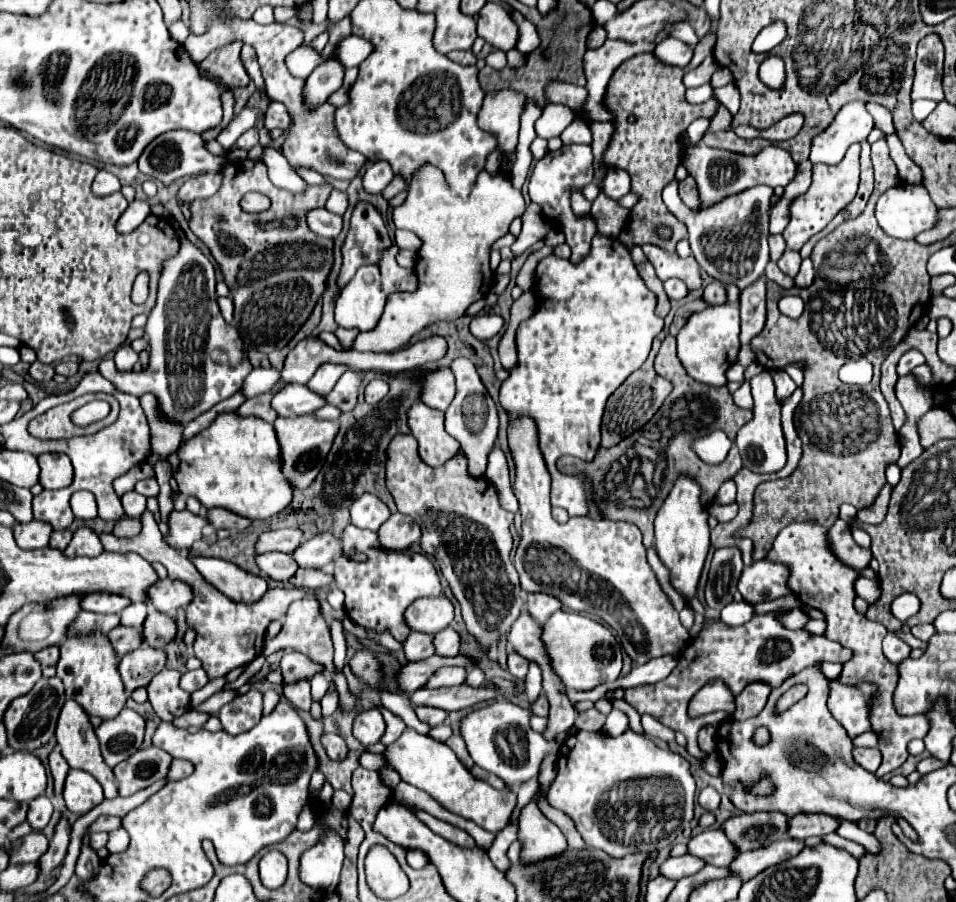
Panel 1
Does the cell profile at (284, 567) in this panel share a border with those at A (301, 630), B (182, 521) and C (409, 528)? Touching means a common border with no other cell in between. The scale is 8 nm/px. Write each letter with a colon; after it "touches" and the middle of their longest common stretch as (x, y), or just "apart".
A: apart
B: apart
C: apart

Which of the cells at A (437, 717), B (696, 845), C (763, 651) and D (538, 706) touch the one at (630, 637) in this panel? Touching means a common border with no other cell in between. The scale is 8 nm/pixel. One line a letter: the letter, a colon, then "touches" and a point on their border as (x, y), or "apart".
A: apart
B: apart
C: touches (685, 648)
D: apart

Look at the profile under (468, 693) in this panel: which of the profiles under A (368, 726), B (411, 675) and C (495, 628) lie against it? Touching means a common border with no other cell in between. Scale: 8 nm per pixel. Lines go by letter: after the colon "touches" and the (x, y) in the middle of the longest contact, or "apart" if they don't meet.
A: apart
B: touches (416, 690)
C: apart

